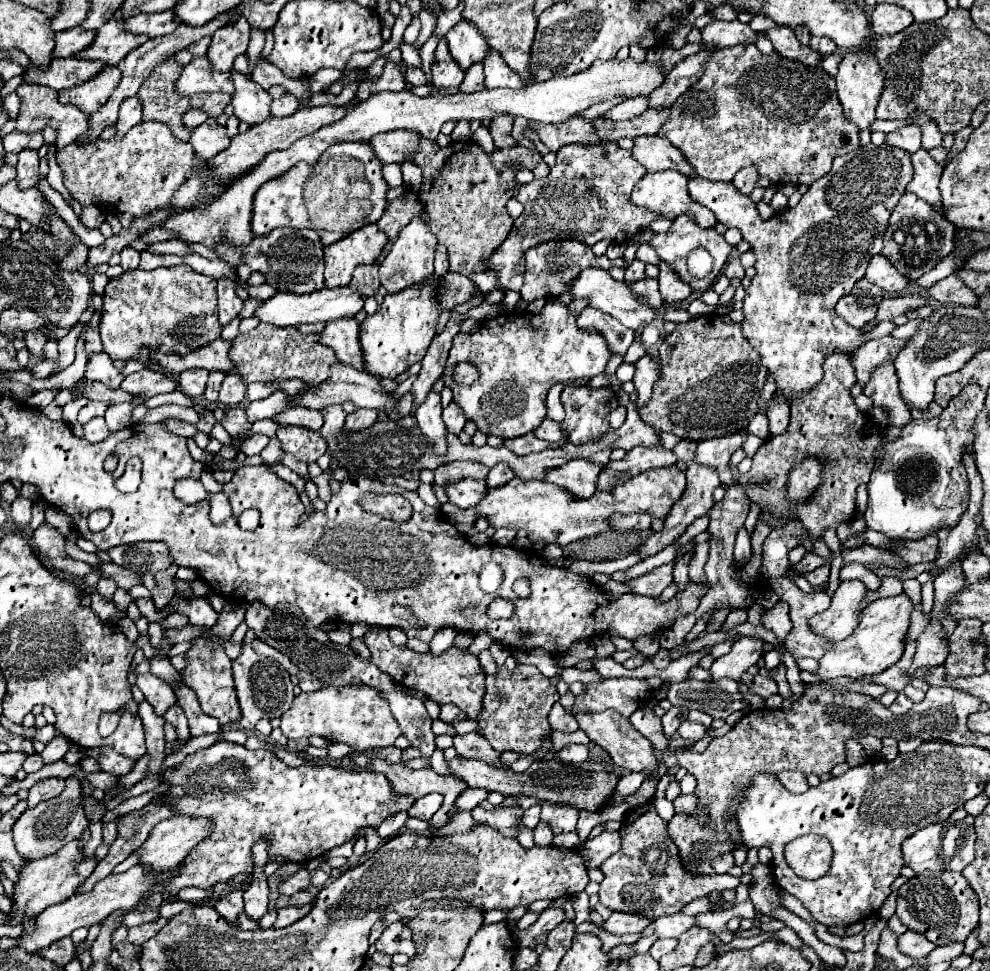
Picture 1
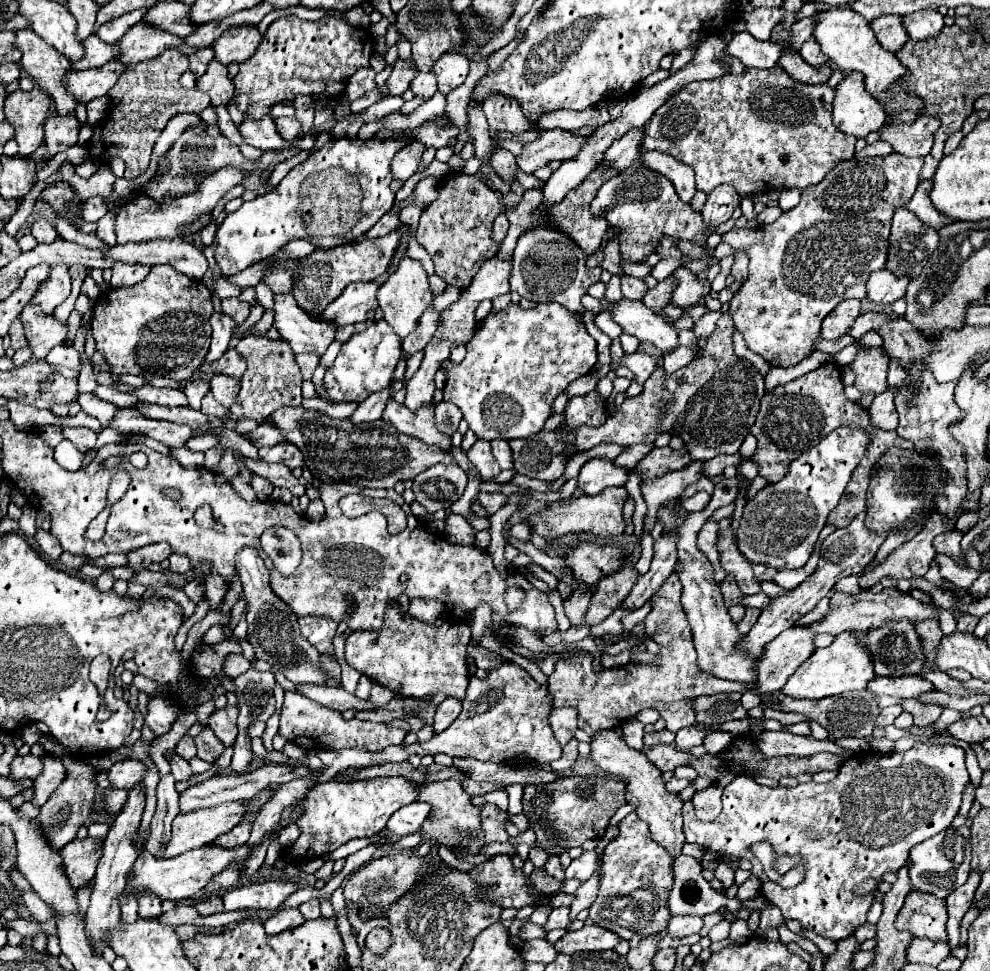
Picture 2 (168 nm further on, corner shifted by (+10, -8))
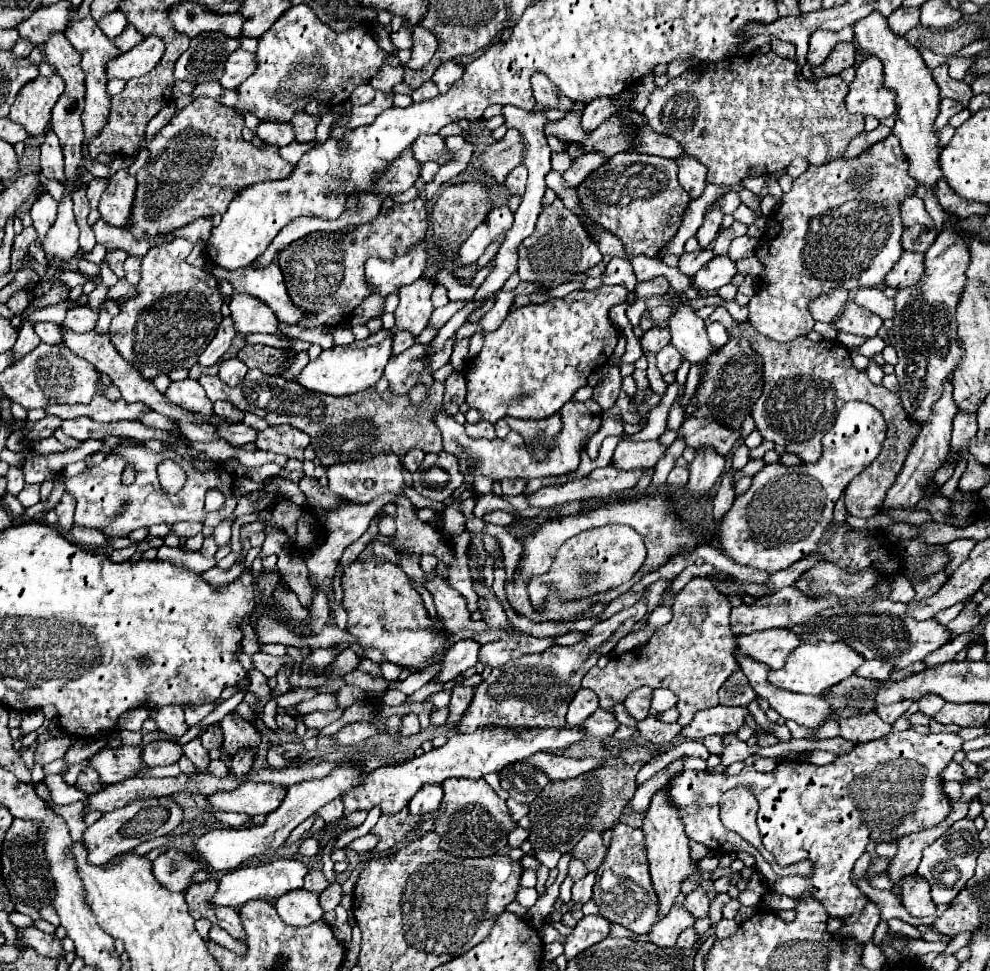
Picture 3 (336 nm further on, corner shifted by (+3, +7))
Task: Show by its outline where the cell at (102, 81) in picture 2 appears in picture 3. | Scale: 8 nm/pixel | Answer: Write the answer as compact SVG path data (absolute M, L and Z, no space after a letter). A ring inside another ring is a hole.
M145 37L141 45L135 45L129 53L121 53L105 67L109 79L133 79L149 73L161 59L165 45L159 37Z

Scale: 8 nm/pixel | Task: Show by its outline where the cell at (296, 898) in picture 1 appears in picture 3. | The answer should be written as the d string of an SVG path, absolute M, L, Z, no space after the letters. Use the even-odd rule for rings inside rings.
M333 883L325 891L321 891L319 893L319 903L321 903L323 911L333 911L341 901L341 893L343 893L343 889L341 889L339 883Z

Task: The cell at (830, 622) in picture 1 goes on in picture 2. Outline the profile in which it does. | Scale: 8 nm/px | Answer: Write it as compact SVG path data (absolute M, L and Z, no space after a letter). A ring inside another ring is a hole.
M788 628L778 634L758 658L758 686L762 692L778 692L794 670L812 656L814 634L808 628Z

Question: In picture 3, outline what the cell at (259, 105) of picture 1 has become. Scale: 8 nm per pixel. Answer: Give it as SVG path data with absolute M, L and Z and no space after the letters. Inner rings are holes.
M261 121L257 127L257 137L261 137L265 143L273 143L279 147L295 141L293 125L291 123L275 123L275 121Z

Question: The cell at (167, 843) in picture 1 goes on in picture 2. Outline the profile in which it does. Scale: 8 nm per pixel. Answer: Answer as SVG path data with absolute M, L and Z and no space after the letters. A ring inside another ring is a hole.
M226 802L214 808L198 808L178 814L172 822L172 838L164 850L164 858L180 856L188 850L214 842L220 834L230 832L250 812L242 802Z

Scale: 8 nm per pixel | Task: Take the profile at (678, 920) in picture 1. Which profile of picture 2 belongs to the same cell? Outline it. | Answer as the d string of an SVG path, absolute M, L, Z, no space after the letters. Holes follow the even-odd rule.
M674 916L668 924L668 936L672 938L686 938L690 934L698 934L702 928L700 916Z

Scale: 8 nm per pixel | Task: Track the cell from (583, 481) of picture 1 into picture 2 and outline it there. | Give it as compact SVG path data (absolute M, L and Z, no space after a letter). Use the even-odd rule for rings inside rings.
M592 458L580 470L578 488L582 488L588 496L600 494L610 486L624 486L628 482L628 468L616 466L610 458Z

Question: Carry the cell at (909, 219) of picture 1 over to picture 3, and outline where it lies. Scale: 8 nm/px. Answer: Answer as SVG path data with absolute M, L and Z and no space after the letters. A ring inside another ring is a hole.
M917 195L907 197L901 203L901 219L903 219L903 249L911 253L925 253L933 241L937 239L937 229L929 213L925 211L923 199Z

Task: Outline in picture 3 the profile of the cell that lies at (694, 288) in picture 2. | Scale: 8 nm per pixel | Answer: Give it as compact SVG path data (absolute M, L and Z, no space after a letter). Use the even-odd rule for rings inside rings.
M713 257L701 271L693 275L693 285L701 291L717 291L727 285L737 273L735 263L729 257Z

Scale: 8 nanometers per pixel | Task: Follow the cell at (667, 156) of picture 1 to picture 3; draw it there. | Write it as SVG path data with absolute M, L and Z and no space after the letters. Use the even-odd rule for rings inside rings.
M683 153L675 161L679 165L679 183L681 183L681 187L685 187L685 191L693 199L697 199L703 193L705 185L707 185L707 181L705 181L705 175L707 175L705 165L697 163L697 159L691 157L689 153Z

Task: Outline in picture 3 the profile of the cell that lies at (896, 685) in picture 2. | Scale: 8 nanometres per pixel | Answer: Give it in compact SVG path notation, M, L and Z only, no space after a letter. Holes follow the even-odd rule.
M865 661L861 669L857 669L857 675L867 677L867 679L877 679L877 681L887 681L891 675L893 667L885 665L883 661Z

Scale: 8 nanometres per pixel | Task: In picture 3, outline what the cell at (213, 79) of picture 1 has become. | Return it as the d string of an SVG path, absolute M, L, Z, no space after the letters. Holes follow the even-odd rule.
M237 49L227 57L225 73L219 83L223 85L223 89L237 89L249 77L249 73L253 73L253 69L255 69L255 55Z

